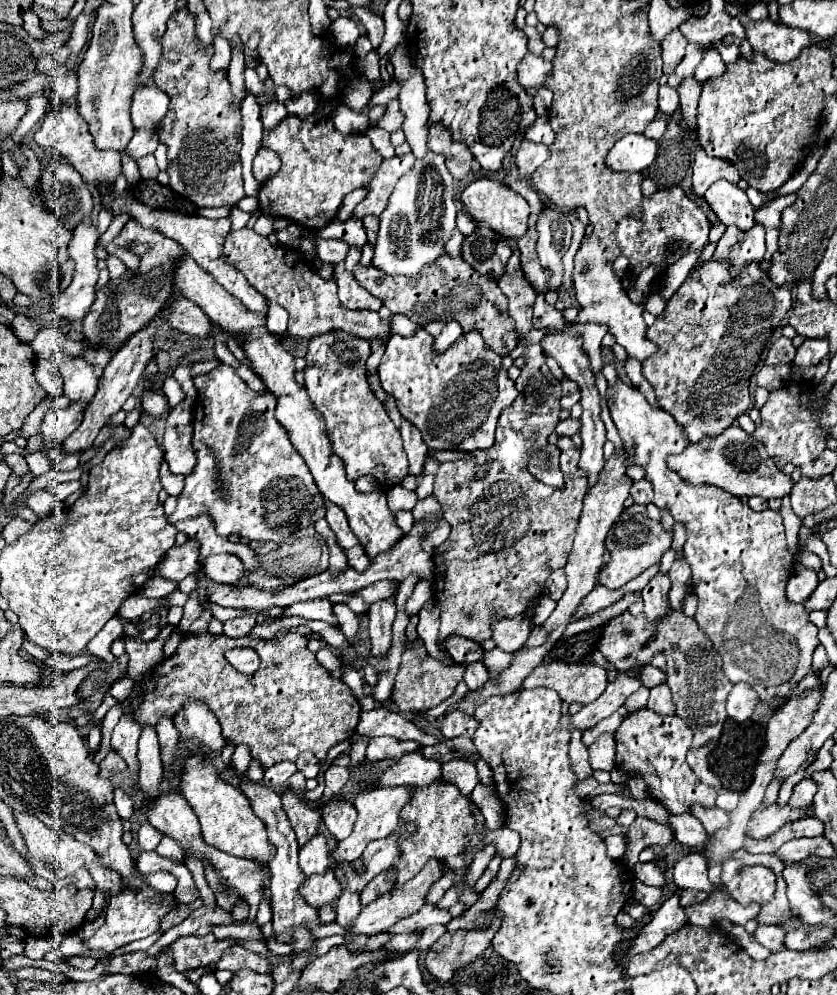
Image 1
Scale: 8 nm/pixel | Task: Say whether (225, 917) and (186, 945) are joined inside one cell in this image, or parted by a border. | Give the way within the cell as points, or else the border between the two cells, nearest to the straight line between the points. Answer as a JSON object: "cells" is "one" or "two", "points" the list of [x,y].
{"cells":"two","points":[[167,949],[168,945],[173,944],[181,936],[197,935],[201,937],[210,933]]}

